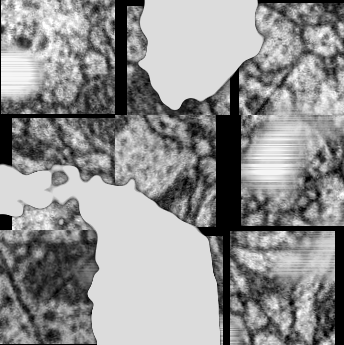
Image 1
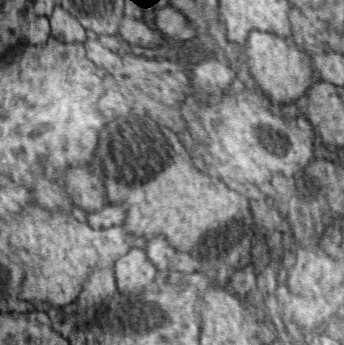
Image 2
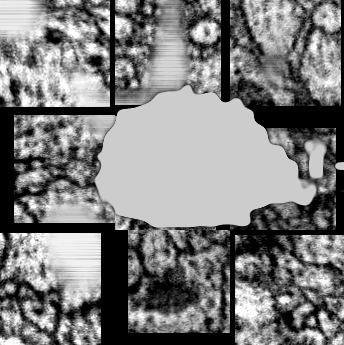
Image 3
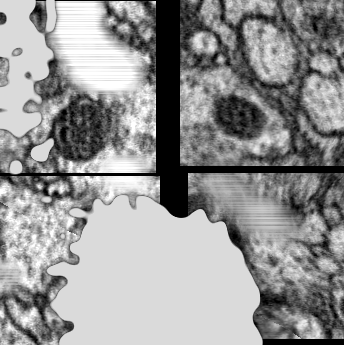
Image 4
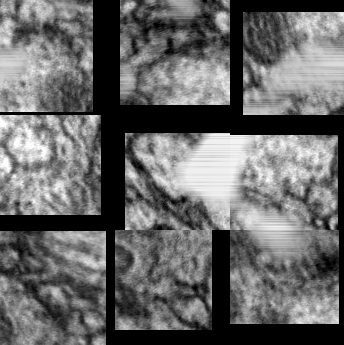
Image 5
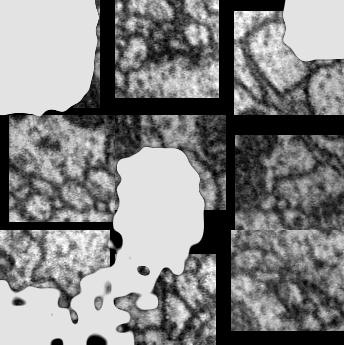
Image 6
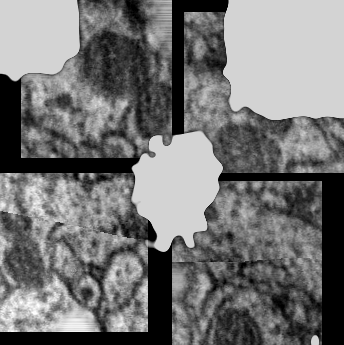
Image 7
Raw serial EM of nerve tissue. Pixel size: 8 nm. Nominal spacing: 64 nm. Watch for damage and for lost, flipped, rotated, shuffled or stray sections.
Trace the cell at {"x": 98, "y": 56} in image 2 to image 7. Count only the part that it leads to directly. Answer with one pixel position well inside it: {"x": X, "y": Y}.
{"x": 157, "y": 36}

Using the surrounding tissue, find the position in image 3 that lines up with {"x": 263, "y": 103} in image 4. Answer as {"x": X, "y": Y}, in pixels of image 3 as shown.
{"x": 269, "y": 80}

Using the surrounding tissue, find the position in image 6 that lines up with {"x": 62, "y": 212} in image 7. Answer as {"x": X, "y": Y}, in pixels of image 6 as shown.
{"x": 85, "y": 245}

